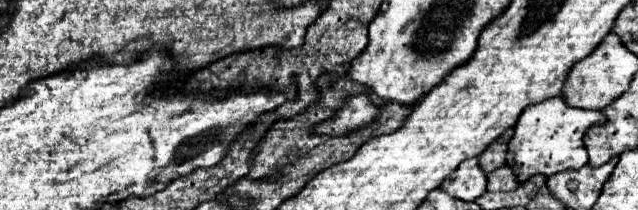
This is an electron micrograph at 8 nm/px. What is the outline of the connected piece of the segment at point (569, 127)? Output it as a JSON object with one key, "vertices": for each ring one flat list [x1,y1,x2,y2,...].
{"vertices":[[563,98,543,100,535,106,529,106,521,112,507,152,507,166,513,170,519,184,527,182,529,178,543,174,545,178,563,172,563,170,577,170,587,164,587,150,583,146,583,134,595,126,603,124,605,116,601,110,583,110,571,108,565,104]]}

